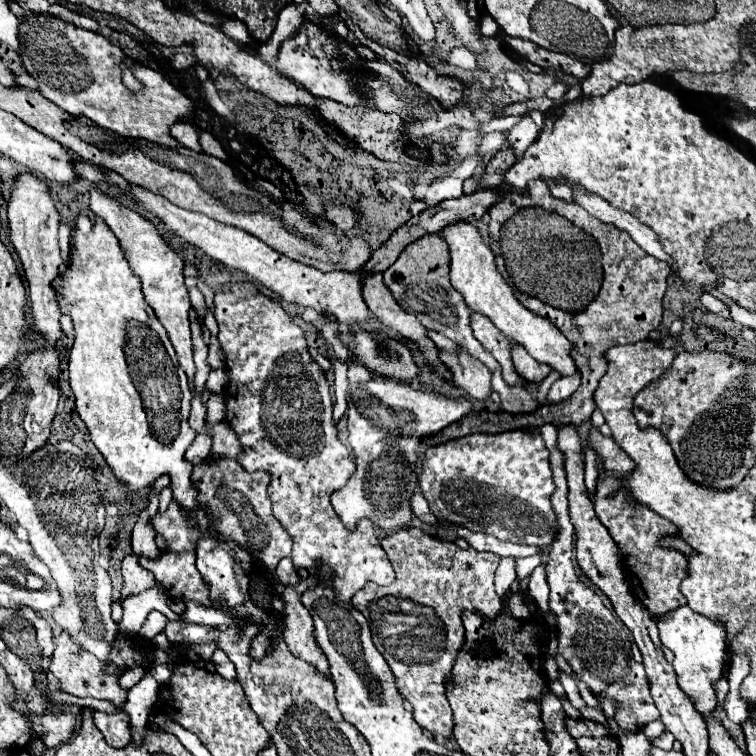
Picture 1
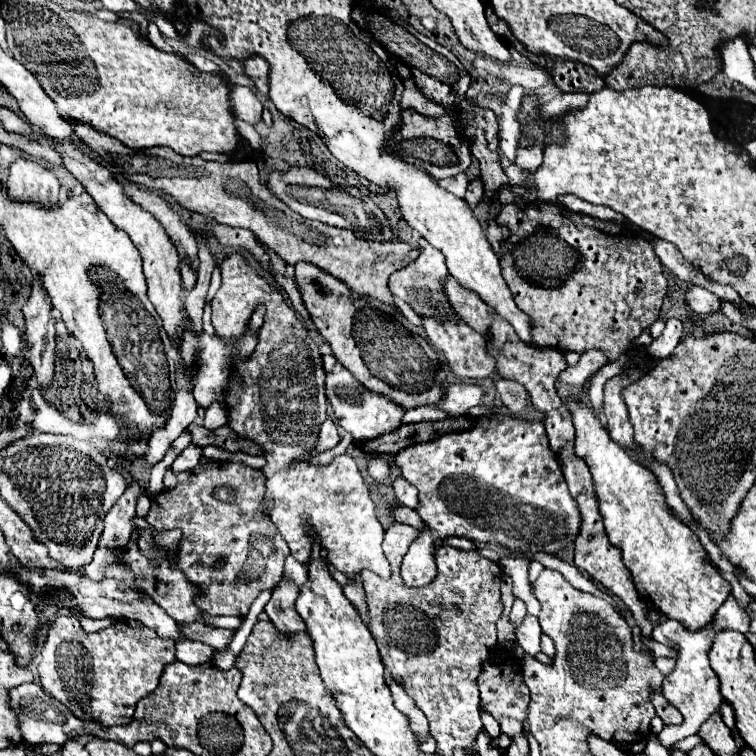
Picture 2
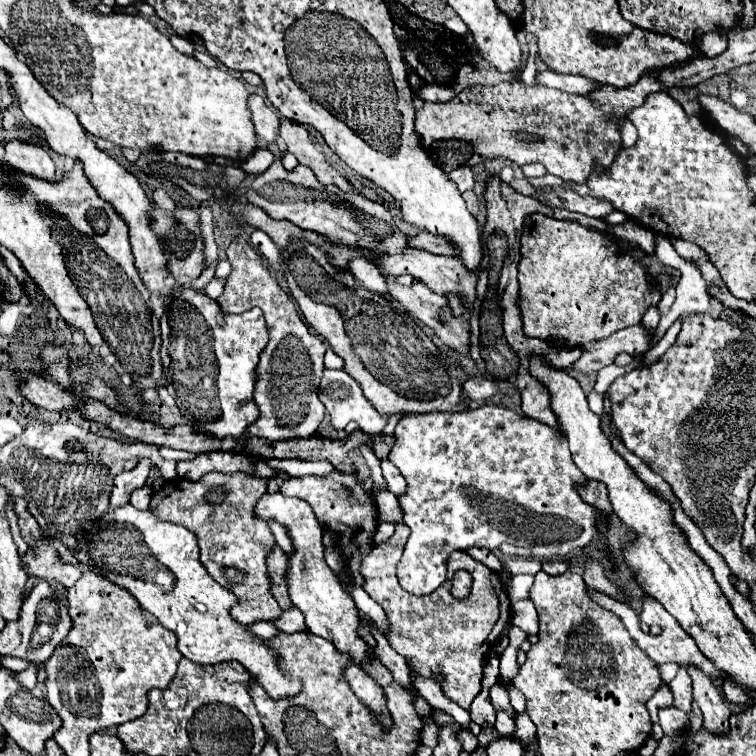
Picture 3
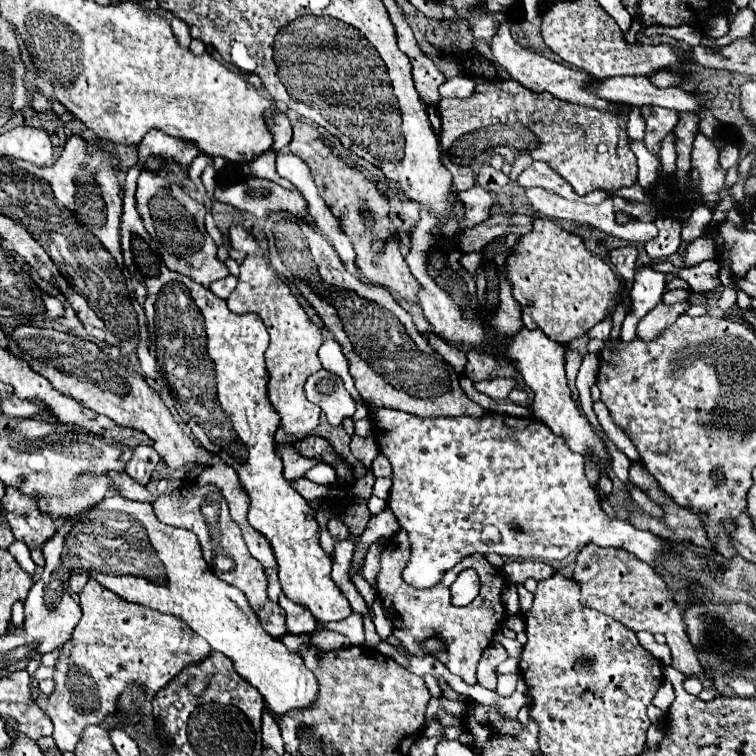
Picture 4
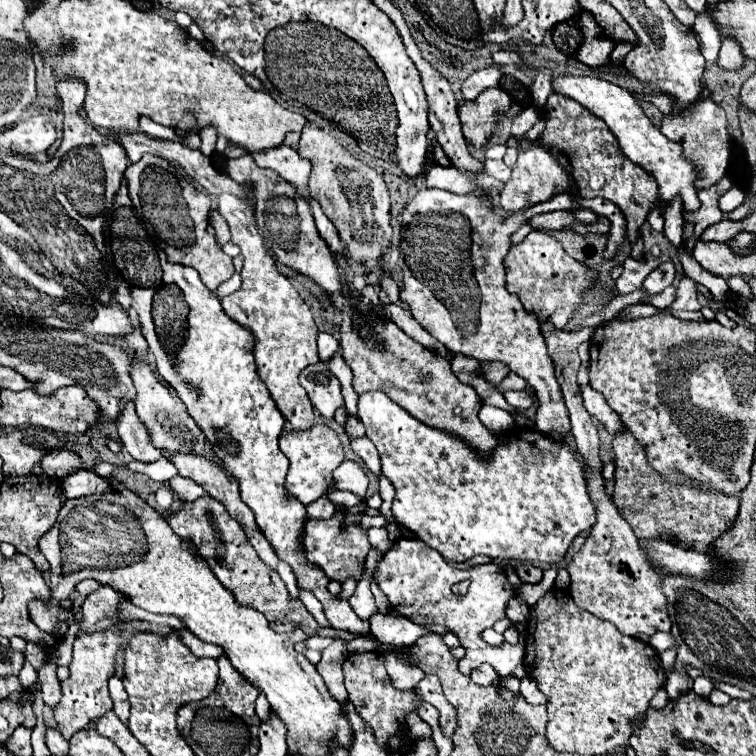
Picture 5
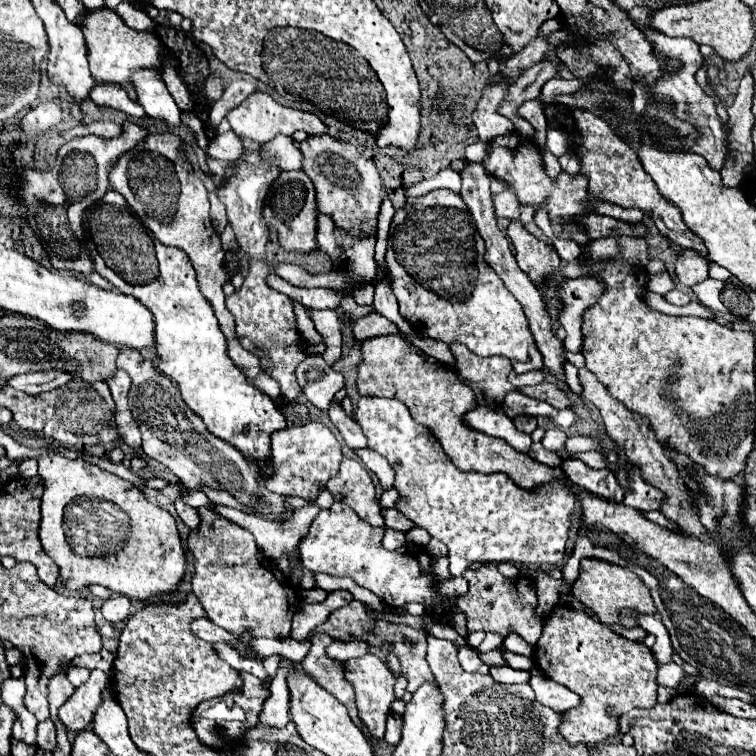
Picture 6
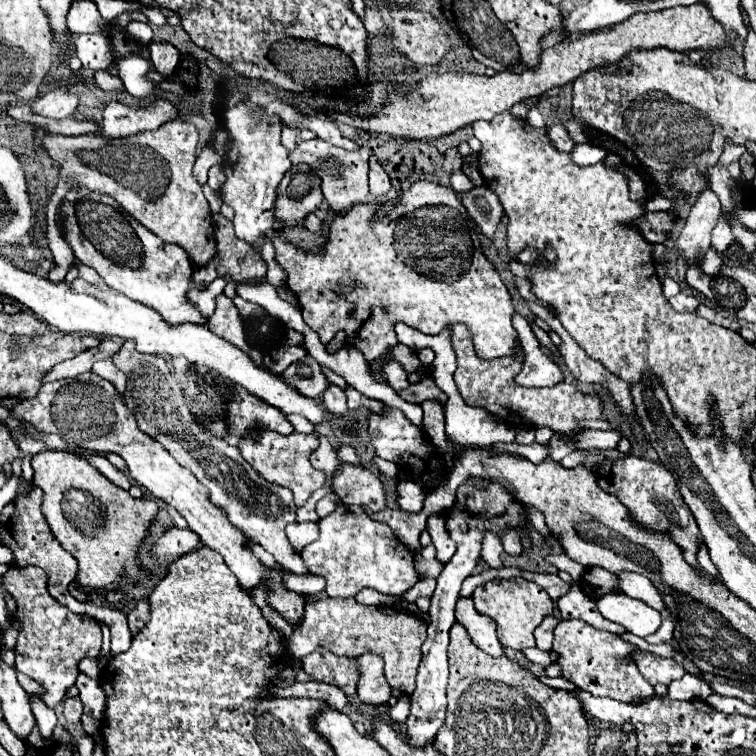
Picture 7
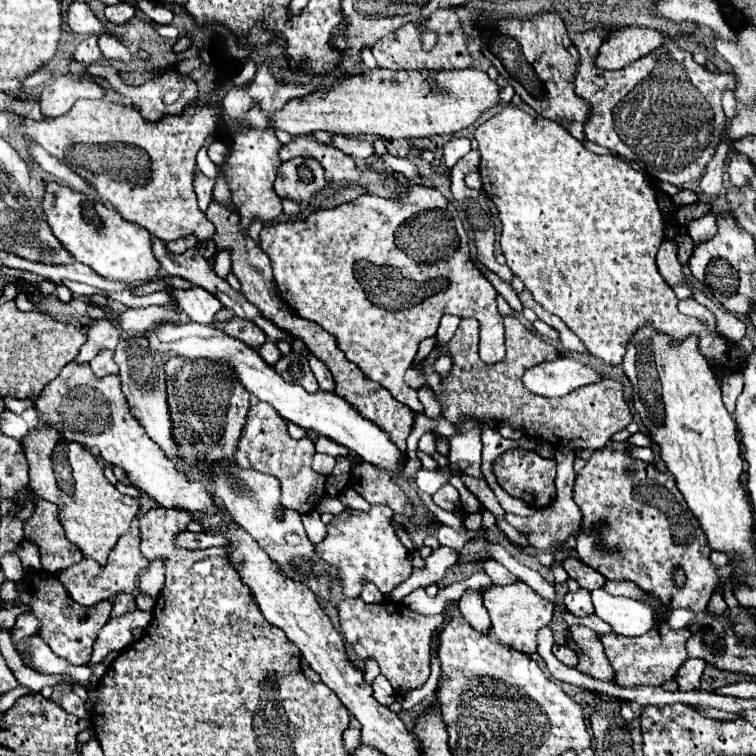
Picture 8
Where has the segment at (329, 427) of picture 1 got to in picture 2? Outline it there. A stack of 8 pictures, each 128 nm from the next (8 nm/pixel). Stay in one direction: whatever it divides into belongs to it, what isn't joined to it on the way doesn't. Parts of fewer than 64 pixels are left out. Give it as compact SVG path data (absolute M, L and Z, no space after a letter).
M232 252L222 262L222 286L212 298L212 326L214 330L226 340L232 342L234 338L242 336L244 328L248 326L248 318L252 316L256 304L266 306L266 318L264 326L258 334L258 346L252 352L248 360L234 360L236 366L236 378L234 388L228 390L228 426L254 442L258 442L266 450L268 464L264 466L266 476L266 498L274 500L274 508L270 510L270 520L276 524L282 538L288 542L290 552L296 560L304 562L310 558L312 540L306 536L306 526L312 524L316 534L320 536L320 544L328 550L328 562L334 564L340 572L344 572L348 578L352 574L360 574L364 568L380 574L382 578L388 578L390 564L382 552L382 538L384 528L376 518L374 502L370 498L368 486L362 480L362 474L356 466L356 462L350 456L338 456L328 466L308 466L308 464L296 464L292 466L292 460L304 454L310 454L310 450L316 446L318 430L322 422L326 420L326 396L324 396L324 366L322 366L322 354L318 352L316 342L304 328L304 324L298 320L298 314L294 308L290 308L282 296L280 290L276 290L272 284L268 284L262 276L256 274L256 270L246 262L246 258L238 252Z

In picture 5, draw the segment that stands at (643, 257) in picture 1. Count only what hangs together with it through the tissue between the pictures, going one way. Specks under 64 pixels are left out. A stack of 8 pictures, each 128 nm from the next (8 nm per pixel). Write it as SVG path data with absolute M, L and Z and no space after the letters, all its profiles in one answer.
M530 232L522 242L514 244L504 258L504 266L508 292L518 294L526 310L534 312L540 320L552 320L556 328L566 326L584 290L594 284L592 270L568 256L562 244L544 232Z

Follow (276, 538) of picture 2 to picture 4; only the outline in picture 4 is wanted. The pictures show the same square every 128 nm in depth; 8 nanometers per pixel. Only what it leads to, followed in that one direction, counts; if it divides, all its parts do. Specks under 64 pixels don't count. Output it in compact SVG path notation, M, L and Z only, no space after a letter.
M212 484L210 486L192 486L192 488L180 486L174 492L160 496L152 506L154 506L154 512L160 522L164 522L168 526L186 528L198 536L198 542L204 552L204 560L208 562L210 570L220 580L240 588L246 594L250 606L256 610L256 614L262 620L268 634L274 637L288 634L286 612L282 610L282 606L278 602L272 602L268 598L268 592L266 592L268 578L264 576L264 568L260 568L260 562L256 558L252 558L252 554L248 552L242 532L240 532L238 524L234 520L230 520L228 504L226 504L224 496L218 492L218 488L212 488Z

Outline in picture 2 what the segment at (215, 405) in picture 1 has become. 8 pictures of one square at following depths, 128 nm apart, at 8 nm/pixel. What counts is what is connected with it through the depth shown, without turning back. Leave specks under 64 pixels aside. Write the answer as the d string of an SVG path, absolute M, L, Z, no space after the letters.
M210 406L208 410L206 410L206 416L204 416L204 428L208 428L208 430L214 430L214 428L220 428L220 426L224 426L228 422L228 414L224 412L224 408L222 406Z

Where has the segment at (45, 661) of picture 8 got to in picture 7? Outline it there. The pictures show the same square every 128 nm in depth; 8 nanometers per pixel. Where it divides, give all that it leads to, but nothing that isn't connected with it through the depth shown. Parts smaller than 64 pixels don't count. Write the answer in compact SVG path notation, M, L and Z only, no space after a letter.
M78 674L76 678L76 688L80 690L80 700L84 704L84 714L96 718L96 720L102 720L104 716L104 692L100 688L98 682L92 682L86 674Z

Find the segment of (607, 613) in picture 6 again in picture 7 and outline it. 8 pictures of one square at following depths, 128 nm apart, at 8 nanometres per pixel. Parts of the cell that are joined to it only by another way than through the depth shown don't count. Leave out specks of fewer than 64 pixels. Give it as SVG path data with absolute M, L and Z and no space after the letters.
M598 566L586 570L580 586L594 600L604 596L604 594L608 594L608 592L620 592L618 578L612 572L604 570L604 568L598 568Z

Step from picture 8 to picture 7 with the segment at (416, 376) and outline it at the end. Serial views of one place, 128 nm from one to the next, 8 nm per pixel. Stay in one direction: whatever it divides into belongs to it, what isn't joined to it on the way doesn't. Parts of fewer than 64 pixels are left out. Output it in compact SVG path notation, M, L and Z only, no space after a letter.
M454 324L452 328L452 346L458 356L458 368L454 372L456 386L468 406L484 408L496 418L512 424L512 426L528 426L528 428L540 428L546 426L554 430L556 434L574 436L578 434L582 420L600 420L602 418L602 400L598 394L590 392L584 394L578 390L576 384L562 382L556 388L524 388L514 382L518 376L522 362L524 362L524 350L522 346L516 348L514 356L496 358L496 360L482 360L474 354L474 344L468 328L464 324Z

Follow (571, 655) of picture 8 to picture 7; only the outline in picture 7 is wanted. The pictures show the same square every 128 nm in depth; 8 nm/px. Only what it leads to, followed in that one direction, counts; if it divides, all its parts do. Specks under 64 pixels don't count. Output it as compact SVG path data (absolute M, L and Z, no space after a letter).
M528 648L528 650L522 650L522 652L530 662L540 664L540 666L550 666L550 664L556 662L554 652L544 652L544 650L538 650L538 648Z

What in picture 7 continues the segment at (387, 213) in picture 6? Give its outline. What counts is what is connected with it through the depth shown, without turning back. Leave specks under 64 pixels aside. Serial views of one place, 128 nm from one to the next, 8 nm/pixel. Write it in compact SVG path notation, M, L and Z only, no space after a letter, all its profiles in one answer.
M372 154L370 156L370 192L374 196L384 196L390 190L390 178L380 166L380 160Z

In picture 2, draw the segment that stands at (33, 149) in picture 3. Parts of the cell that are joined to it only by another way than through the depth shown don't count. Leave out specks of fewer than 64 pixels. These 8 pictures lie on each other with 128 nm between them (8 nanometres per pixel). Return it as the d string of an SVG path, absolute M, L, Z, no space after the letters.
M18 158L10 164L10 174L6 180L8 196L20 202L38 202L42 206L56 206L60 194L60 182L50 168Z

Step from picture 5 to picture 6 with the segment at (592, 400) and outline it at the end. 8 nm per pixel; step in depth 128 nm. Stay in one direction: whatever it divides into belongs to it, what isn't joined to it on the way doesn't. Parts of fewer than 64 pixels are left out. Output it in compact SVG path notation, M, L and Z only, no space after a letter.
M564 362L564 374L566 374L566 384L568 384L568 388L570 388L572 392L580 394L580 392L582 392L582 386L580 386L580 382L578 382L578 370L576 370L576 366L570 364L570 362Z

